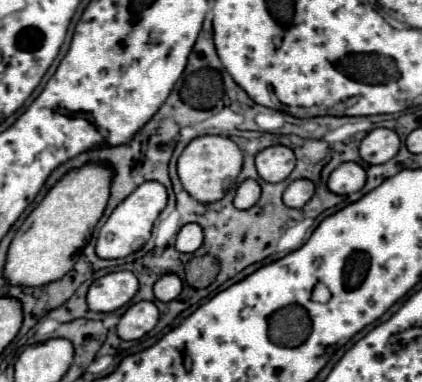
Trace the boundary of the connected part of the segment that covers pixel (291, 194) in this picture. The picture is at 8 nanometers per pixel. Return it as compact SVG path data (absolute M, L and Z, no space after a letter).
M298 179L294 183L288 185L288 189L284 191L284 205L288 207L302 207L310 201L310 197L314 195L316 187L310 179Z

